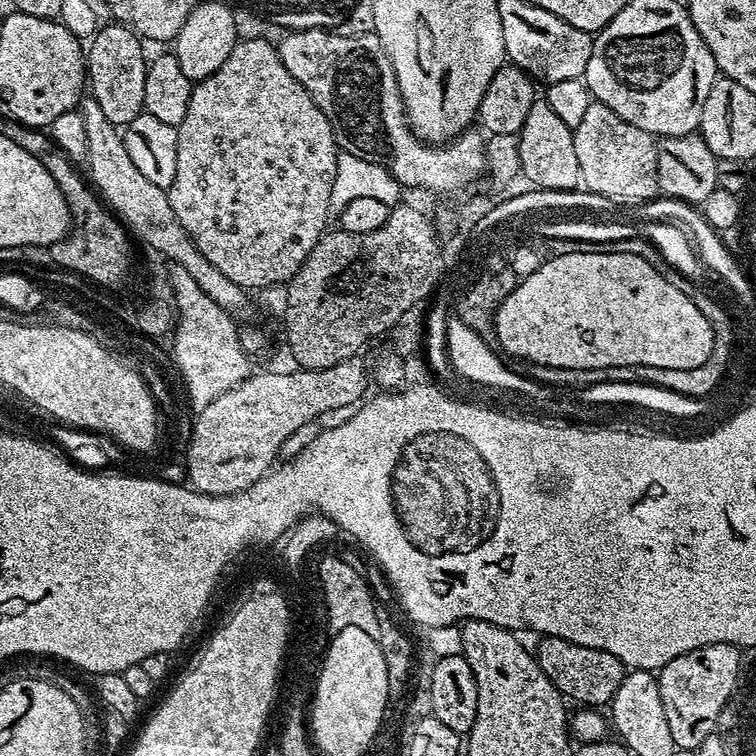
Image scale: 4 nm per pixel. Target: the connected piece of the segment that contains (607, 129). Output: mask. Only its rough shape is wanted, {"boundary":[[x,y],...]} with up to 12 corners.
{"boundary":[[592,103],[572,129],[587,191],[660,192],[657,137]]}

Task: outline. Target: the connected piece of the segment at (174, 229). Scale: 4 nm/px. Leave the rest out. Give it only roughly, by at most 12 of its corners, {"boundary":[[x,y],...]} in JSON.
{"boundary":[[91,94],[86,176],[143,246],[178,263],[227,312],[245,289],[206,262],[162,186],[134,166]]}

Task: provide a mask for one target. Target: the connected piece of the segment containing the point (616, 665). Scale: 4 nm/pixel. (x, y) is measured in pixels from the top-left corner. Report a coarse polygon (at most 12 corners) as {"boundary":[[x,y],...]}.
{"boundary":[[544,636],[542,674],[580,706],[611,705],[626,675],[606,650]]}

